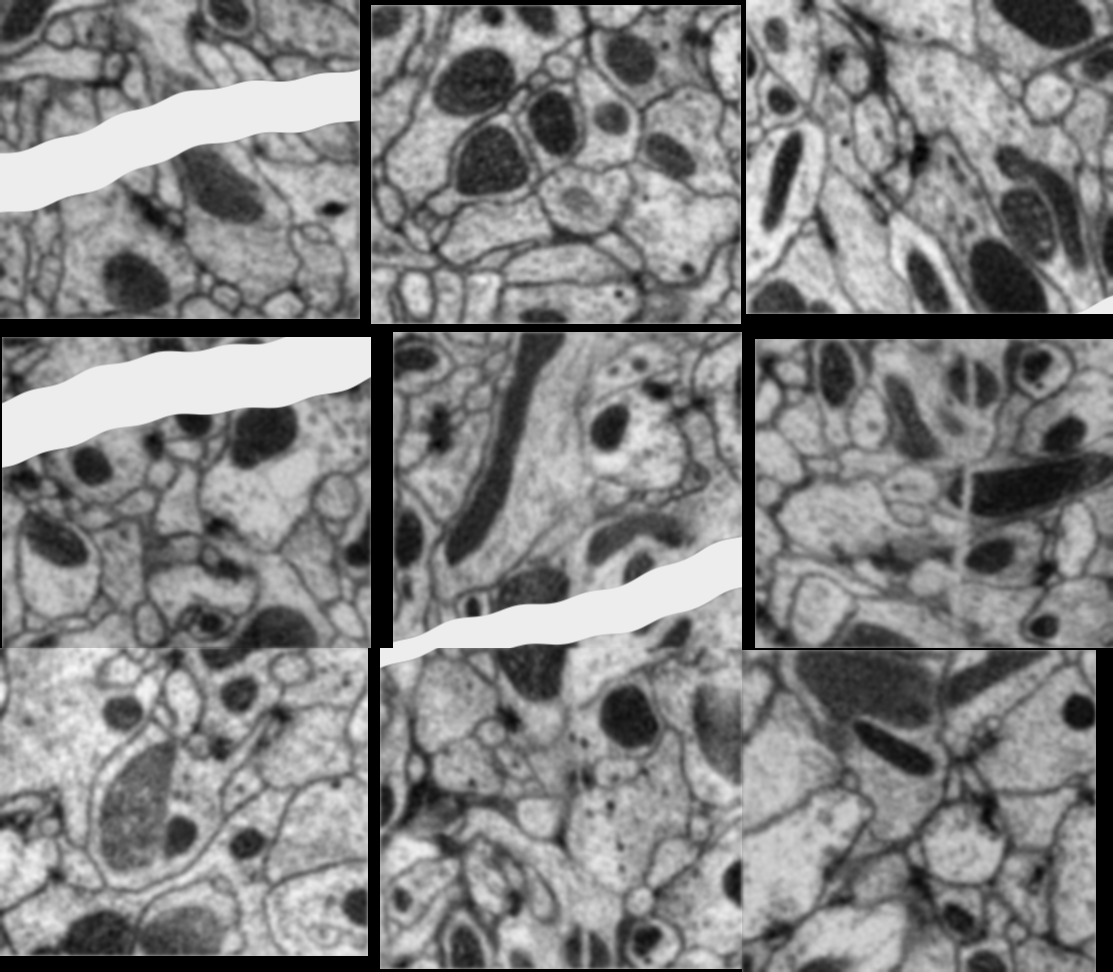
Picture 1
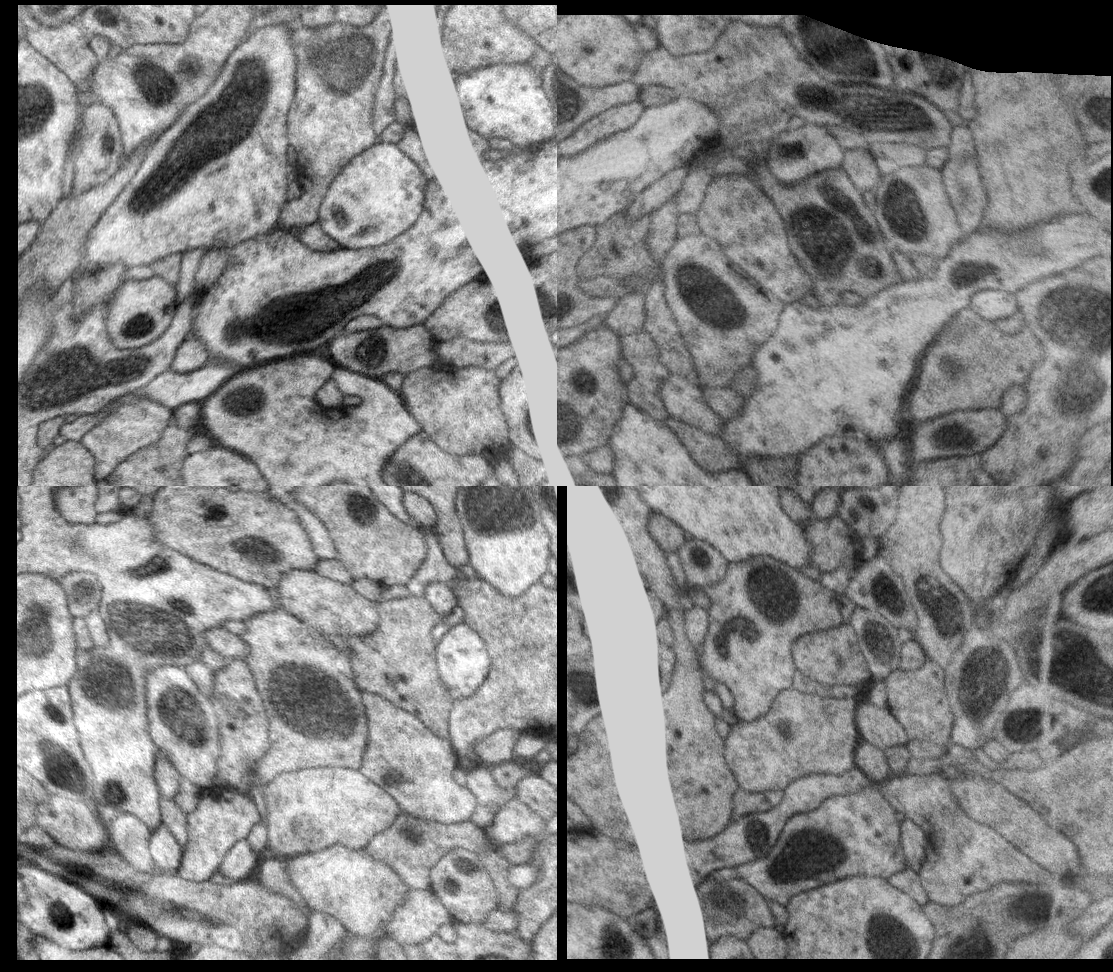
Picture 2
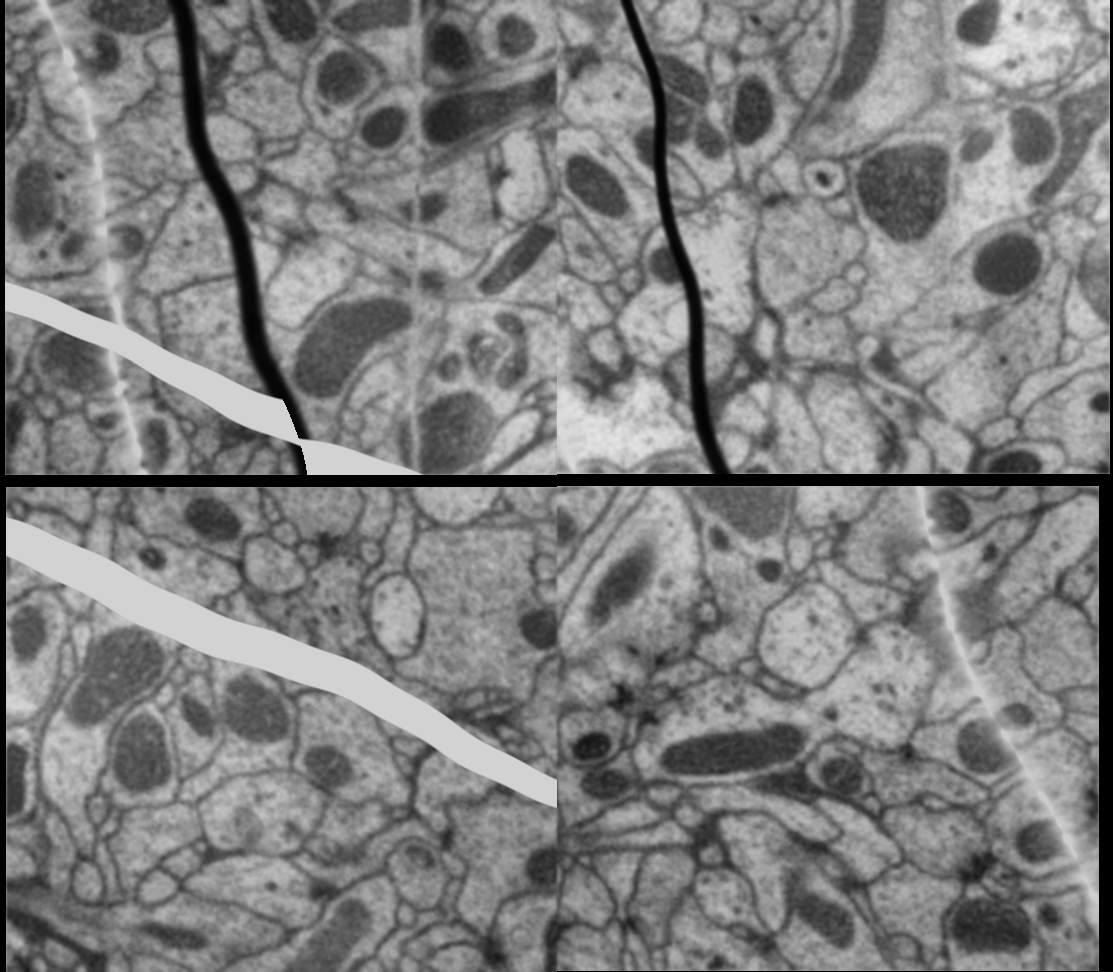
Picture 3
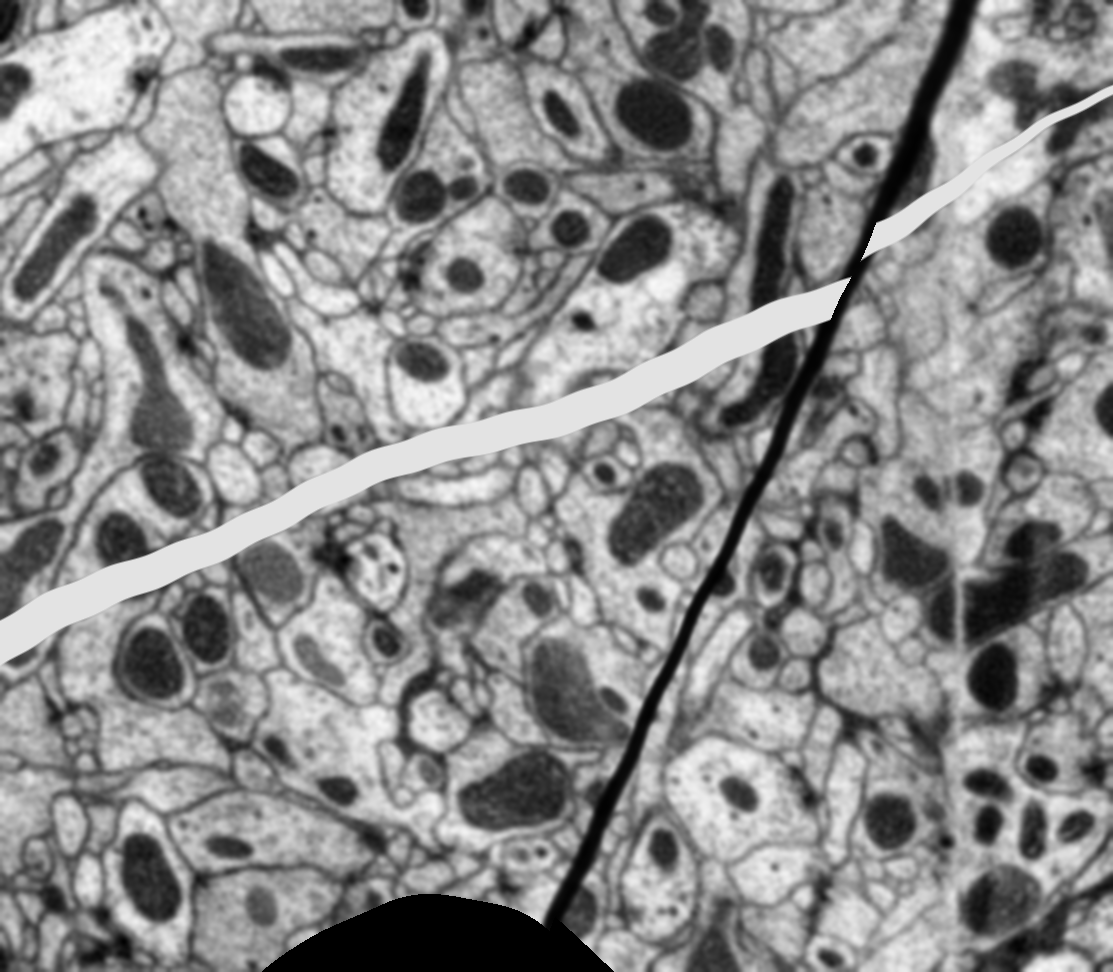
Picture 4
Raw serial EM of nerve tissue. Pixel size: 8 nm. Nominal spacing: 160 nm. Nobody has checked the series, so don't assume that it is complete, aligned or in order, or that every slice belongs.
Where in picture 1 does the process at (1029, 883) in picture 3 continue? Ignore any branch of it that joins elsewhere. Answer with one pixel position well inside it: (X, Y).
(141, 502)

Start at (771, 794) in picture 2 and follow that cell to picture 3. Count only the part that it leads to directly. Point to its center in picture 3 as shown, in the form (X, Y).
(116, 194)

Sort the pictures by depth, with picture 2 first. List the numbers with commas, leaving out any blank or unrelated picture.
2, 3, 1, 4

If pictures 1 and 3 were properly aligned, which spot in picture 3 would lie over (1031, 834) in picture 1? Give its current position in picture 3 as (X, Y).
(867, 638)

